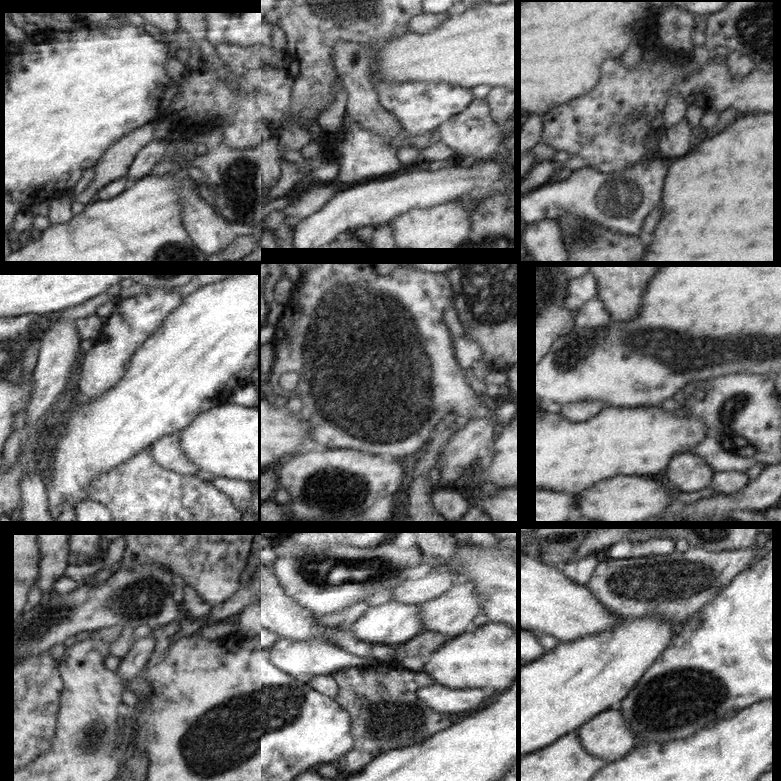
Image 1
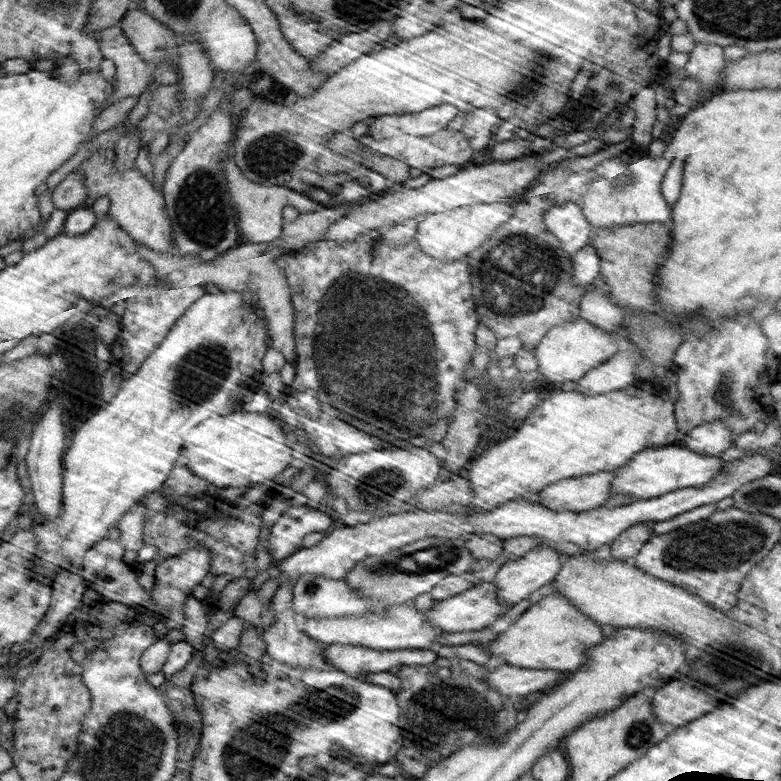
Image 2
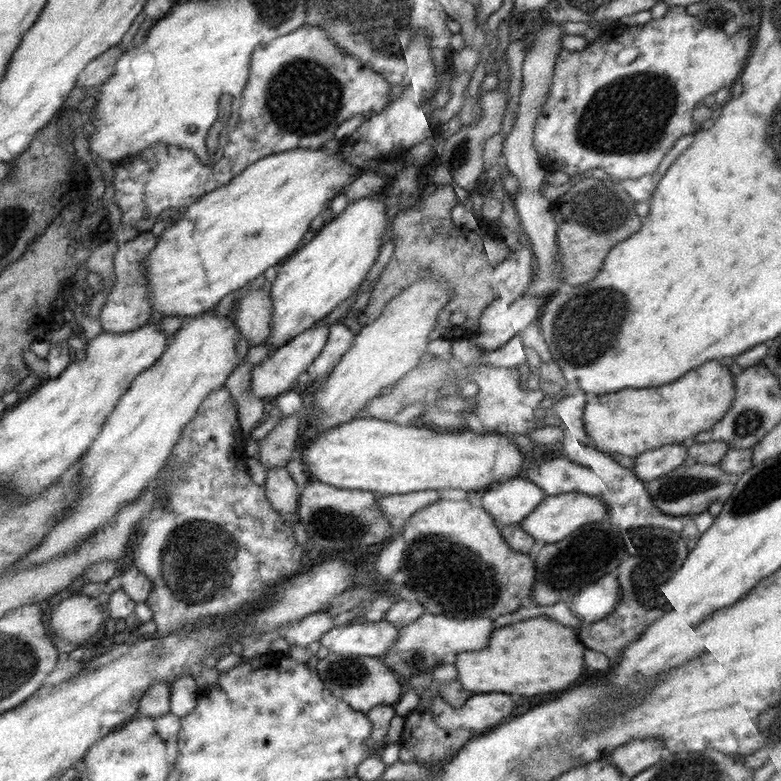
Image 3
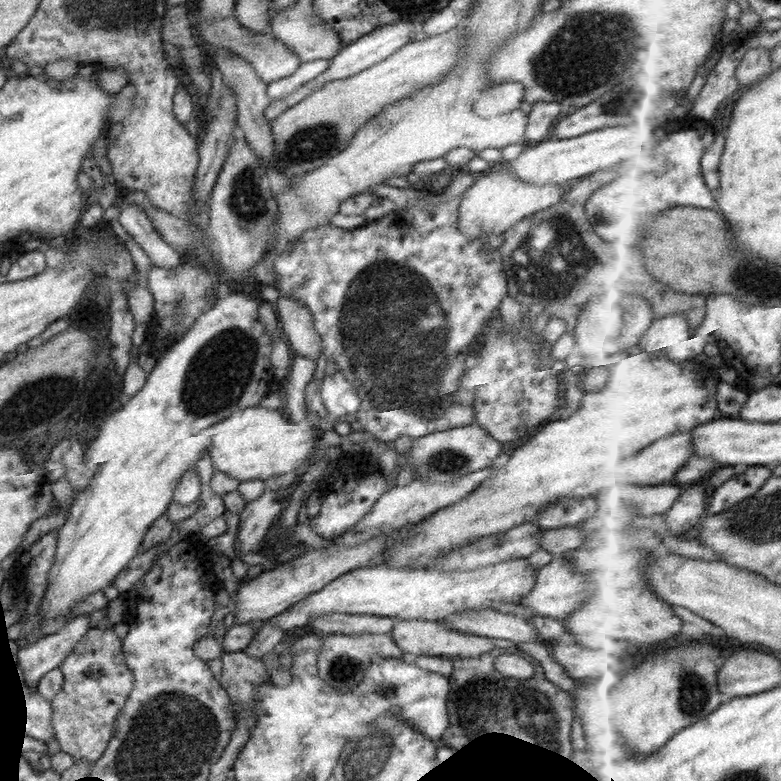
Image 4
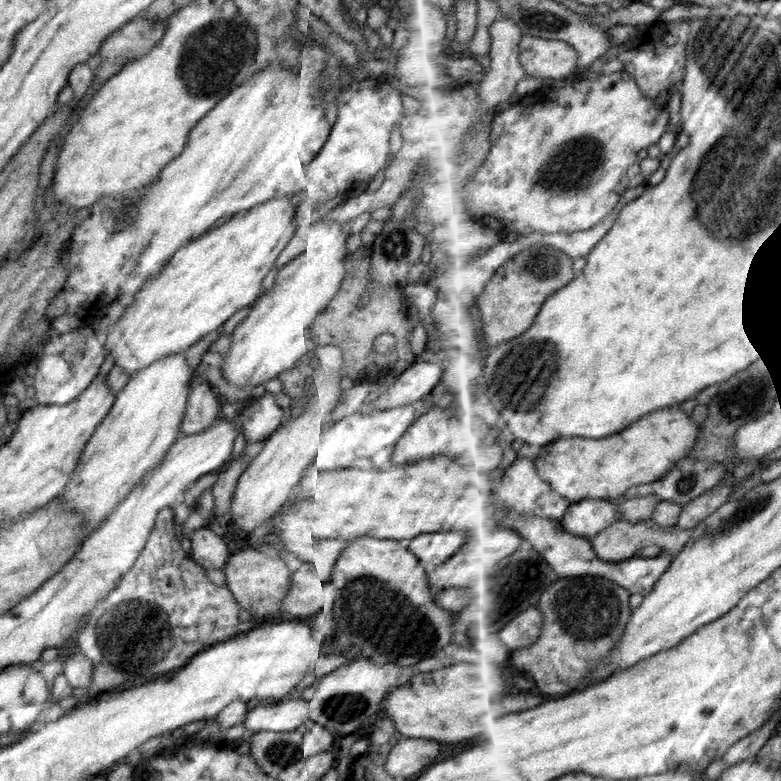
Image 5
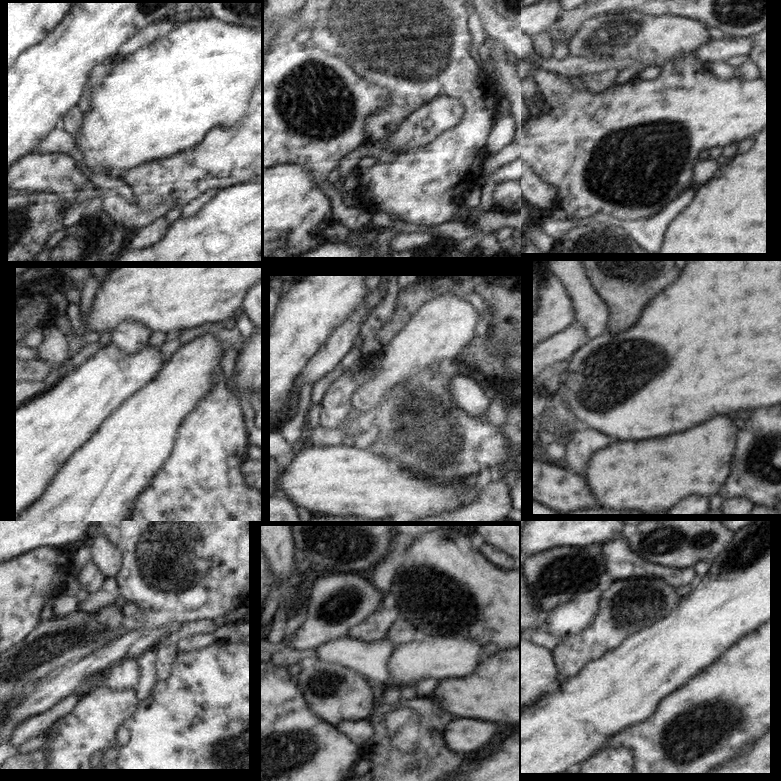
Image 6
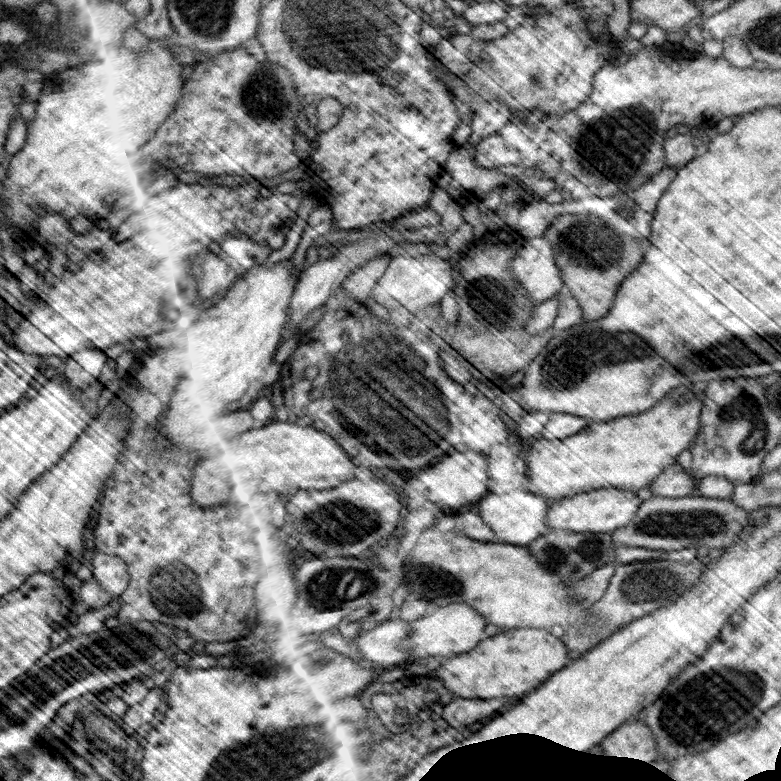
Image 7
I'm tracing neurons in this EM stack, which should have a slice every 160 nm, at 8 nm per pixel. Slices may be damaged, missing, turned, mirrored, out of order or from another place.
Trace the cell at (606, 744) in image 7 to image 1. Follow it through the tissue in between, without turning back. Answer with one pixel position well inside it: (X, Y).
(604, 736)

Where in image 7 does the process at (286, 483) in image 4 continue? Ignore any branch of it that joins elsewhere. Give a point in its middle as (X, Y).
(283, 456)

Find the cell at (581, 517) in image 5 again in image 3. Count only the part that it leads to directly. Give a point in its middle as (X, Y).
(657, 462)

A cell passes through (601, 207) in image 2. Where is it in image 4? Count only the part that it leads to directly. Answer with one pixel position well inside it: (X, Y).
(671, 177)

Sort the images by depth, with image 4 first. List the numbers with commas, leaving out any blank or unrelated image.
4, 2, 1, 7, 6, 3, 5

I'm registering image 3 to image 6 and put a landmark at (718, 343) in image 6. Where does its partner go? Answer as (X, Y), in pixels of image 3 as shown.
(697, 287)

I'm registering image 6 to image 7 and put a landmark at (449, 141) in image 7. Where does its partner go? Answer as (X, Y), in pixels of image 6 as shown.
(492, 152)

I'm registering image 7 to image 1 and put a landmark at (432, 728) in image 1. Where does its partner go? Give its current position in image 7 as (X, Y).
(468, 738)

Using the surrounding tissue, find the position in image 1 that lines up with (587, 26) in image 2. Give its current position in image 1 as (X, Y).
(627, 36)

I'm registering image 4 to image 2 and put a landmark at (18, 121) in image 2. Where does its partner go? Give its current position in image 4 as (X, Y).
(67, 106)

